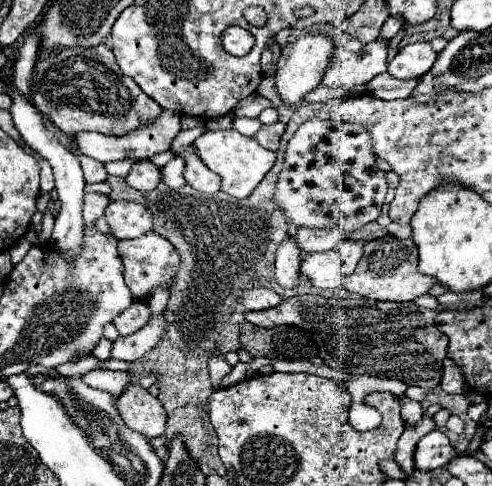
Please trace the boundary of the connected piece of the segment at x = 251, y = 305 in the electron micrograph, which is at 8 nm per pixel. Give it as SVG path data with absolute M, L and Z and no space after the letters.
M253 287L243 293L243 307L247 311L259 311L259 309L271 309L281 303L281 297L267 287Z

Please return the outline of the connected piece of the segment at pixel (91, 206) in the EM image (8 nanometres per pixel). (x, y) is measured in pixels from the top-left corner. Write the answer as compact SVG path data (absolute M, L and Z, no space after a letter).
M85 193L85 197L83 197L83 219L85 219L85 223L95 223L99 217L103 217L107 205L109 205L107 195Z

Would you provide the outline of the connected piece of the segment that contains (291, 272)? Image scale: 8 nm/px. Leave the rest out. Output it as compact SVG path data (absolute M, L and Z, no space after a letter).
M289 235L283 239L283 243L277 249L277 259L275 259L275 279L281 287L285 289L295 289L297 287L297 277L299 277L299 263L301 263L301 251Z

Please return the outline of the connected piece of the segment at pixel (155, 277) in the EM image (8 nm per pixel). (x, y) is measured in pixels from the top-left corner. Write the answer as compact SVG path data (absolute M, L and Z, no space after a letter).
M153 231L131 241L119 241L119 255L125 265L125 271L123 271L125 283L131 289L135 299L149 299L149 295L157 285L165 285L173 281L175 271L179 267L179 255L175 247L161 235L155 235Z

